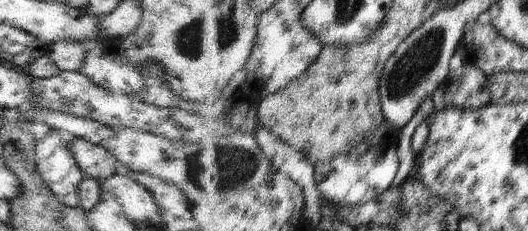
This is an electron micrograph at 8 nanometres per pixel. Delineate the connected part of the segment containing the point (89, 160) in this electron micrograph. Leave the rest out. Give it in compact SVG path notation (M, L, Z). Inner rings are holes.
M75 138L70 146L71 153L87 178L98 179L101 183L116 174L118 161L104 147L86 139Z

